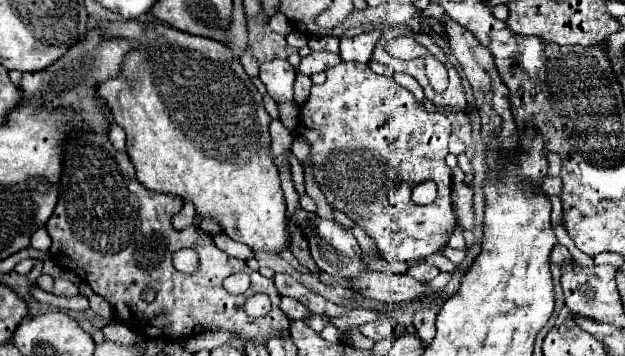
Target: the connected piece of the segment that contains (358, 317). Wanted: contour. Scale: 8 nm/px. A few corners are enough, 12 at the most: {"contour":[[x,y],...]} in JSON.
{"contour":[[353,309],[343,317],[330,319],[343,331],[359,327],[377,319],[378,314],[364,309]]}

